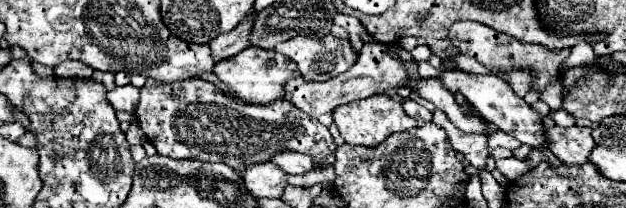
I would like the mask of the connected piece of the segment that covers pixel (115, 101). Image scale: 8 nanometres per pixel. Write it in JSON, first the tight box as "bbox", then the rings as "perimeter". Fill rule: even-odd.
{"bbox":[107,83,141,113],"perimeter":[[[131,83],[123,85],[123,87],[115,87],[113,91],[107,93],[115,111],[127,111],[127,113],[135,113],[137,103],[139,103],[139,95],[141,95],[141,89]]]}

